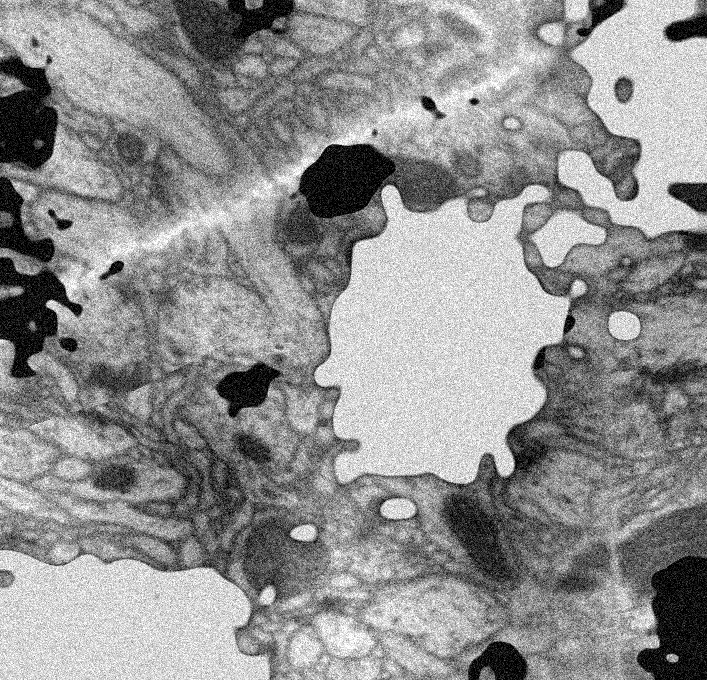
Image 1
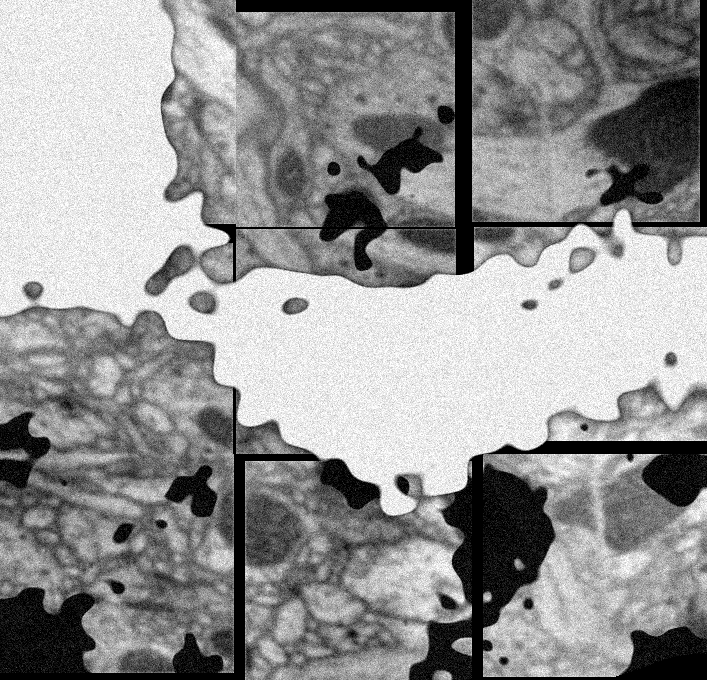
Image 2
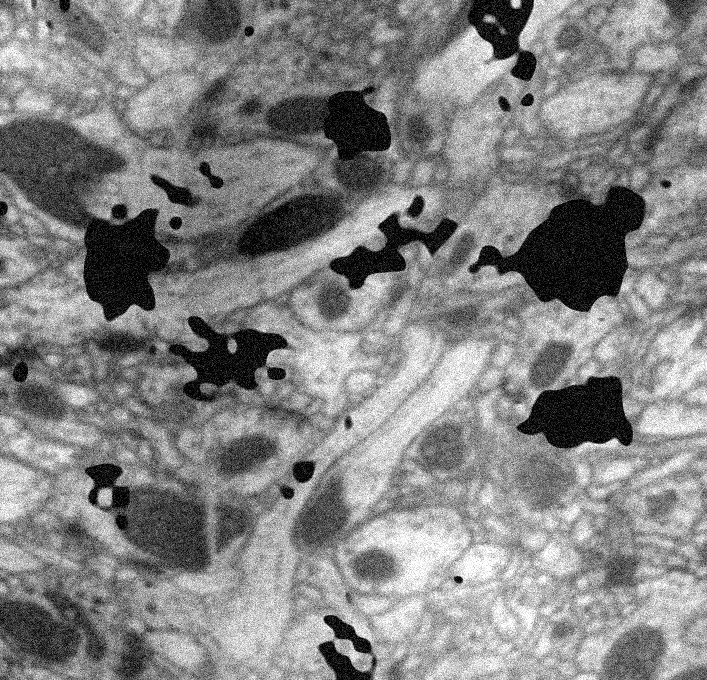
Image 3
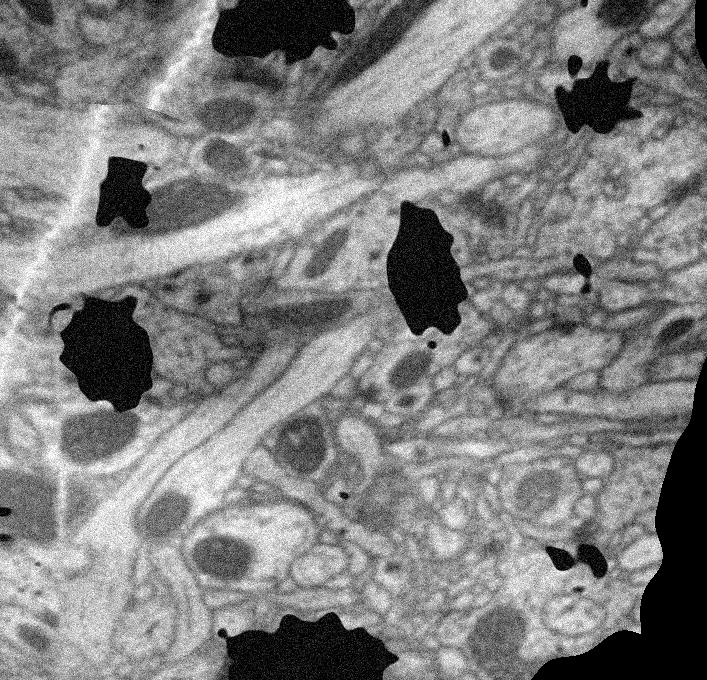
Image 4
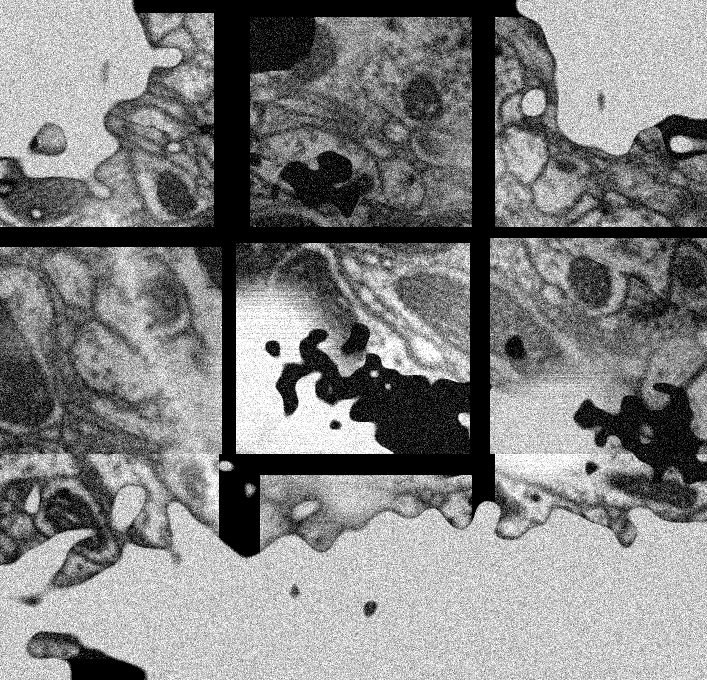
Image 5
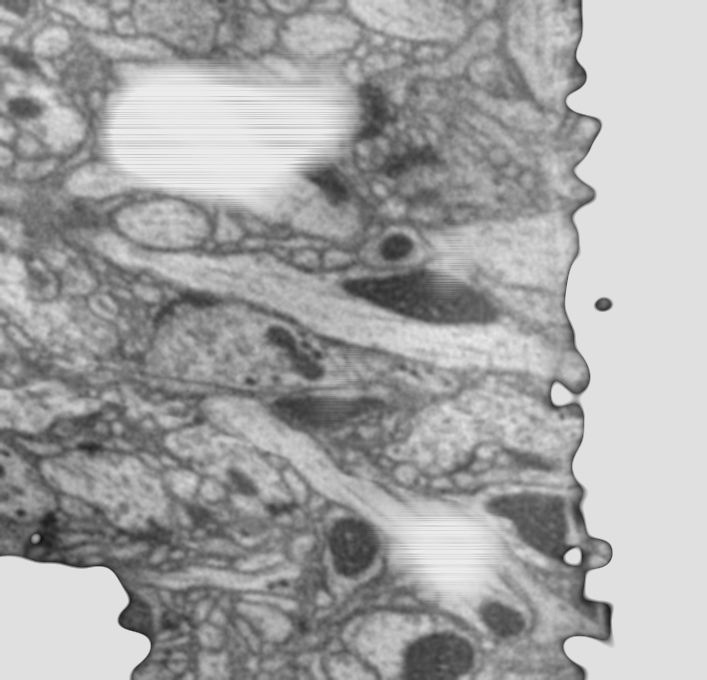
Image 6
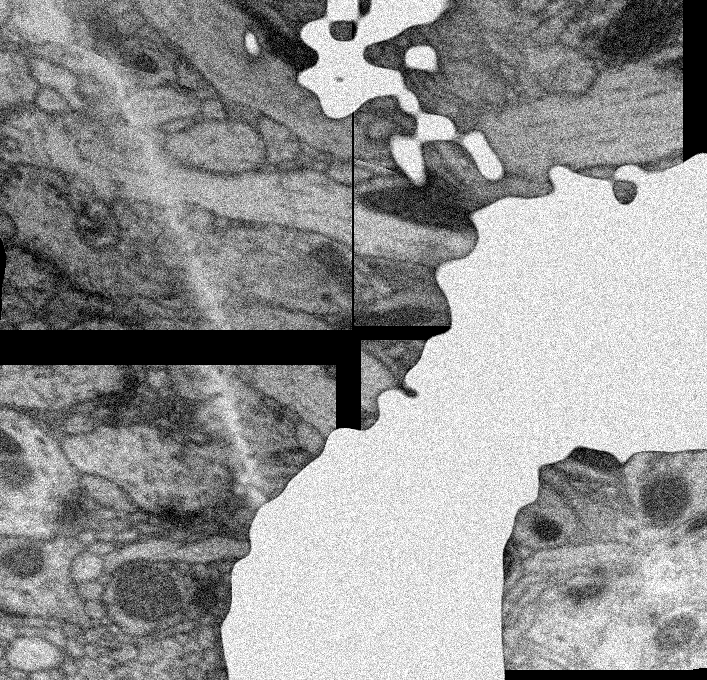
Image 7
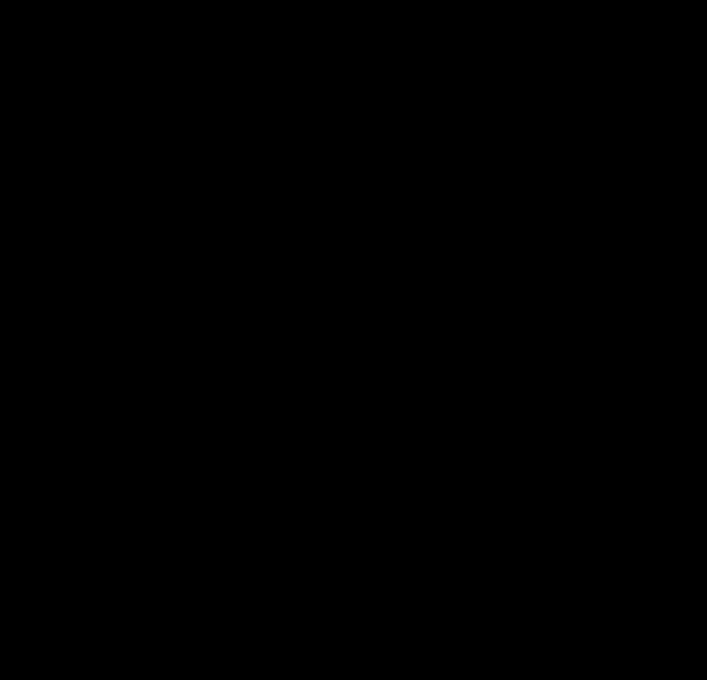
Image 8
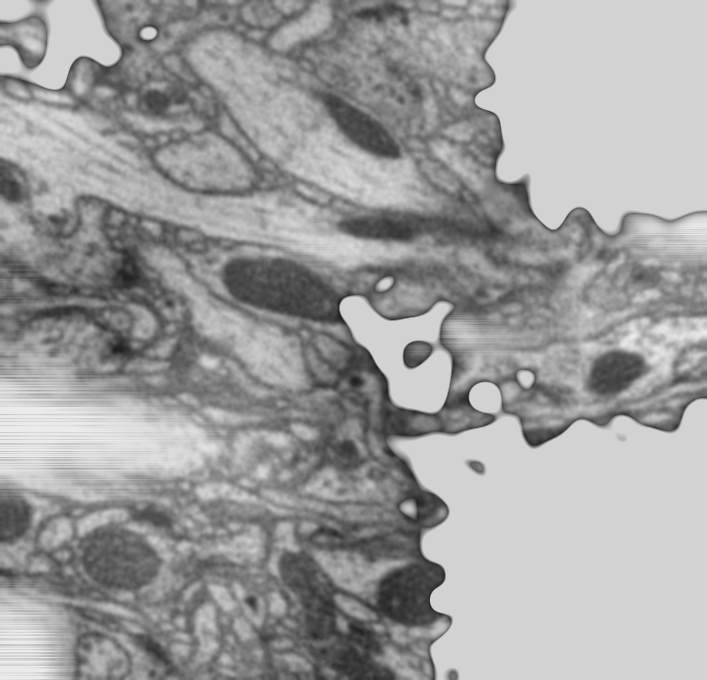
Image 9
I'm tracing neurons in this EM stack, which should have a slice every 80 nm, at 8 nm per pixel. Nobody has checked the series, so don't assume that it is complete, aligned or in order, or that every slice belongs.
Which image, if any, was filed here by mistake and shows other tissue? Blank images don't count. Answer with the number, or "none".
5

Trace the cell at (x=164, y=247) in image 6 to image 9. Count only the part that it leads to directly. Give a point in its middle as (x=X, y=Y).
(x=204, y=162)

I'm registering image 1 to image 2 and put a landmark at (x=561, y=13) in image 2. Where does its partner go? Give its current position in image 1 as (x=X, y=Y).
(x=572, y=82)

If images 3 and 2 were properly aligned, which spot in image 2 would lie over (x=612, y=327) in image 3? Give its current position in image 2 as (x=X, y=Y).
(x=153, y=404)

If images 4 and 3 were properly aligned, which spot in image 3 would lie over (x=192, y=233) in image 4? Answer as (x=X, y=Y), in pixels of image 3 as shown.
(x=321, y=246)

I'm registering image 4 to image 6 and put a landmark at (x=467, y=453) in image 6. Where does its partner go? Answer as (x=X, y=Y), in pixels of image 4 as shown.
(x=157, y=362)

